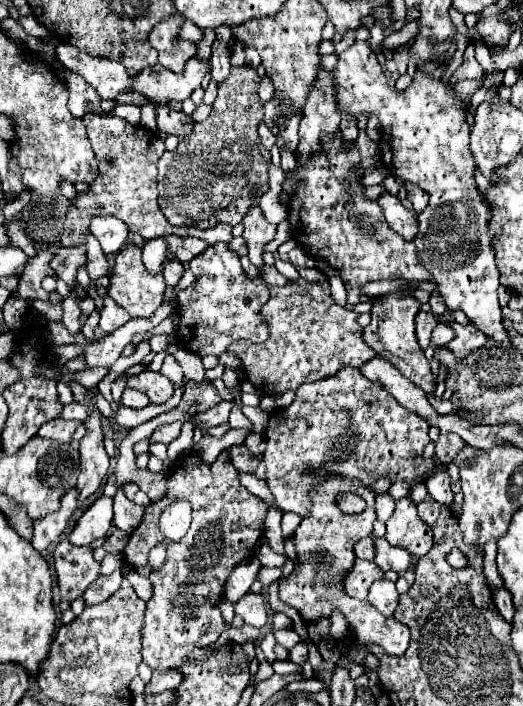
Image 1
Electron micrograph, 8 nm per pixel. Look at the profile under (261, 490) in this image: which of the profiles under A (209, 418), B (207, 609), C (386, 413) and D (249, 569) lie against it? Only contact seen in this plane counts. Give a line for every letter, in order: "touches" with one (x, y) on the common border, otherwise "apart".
A: apart
B: touches (250, 492)
C: touches (272, 495)
D: apart

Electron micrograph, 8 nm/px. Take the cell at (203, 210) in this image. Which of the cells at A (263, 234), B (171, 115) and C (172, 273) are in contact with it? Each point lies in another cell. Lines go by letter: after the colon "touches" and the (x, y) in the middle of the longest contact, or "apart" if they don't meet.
A: touches (246, 212)
B: touches (190, 132)
C: apart

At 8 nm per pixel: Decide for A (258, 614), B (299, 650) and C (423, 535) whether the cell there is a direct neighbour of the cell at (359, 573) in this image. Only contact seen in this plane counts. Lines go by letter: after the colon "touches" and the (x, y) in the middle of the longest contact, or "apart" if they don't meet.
A: apart
B: apart
C: apart

